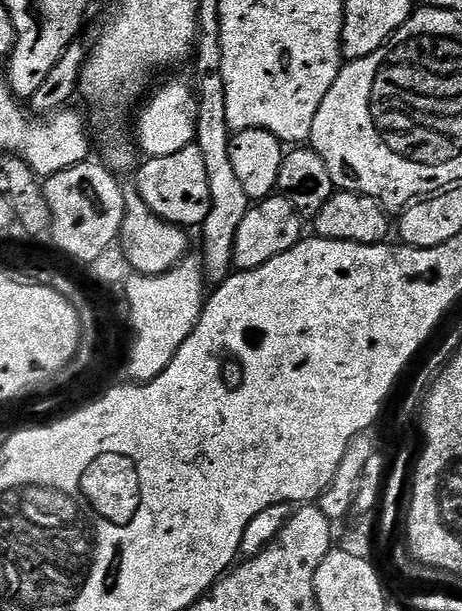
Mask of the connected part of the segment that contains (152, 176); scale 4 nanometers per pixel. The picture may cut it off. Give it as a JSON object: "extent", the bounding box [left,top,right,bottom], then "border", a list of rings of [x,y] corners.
{"extent":[135,145,211,229],"border":[[[195,145],[179,149],[167,157],[149,157],[141,168],[138,166],[135,186],[139,197],[163,221],[173,223],[182,229],[200,228],[211,209],[211,185],[207,182],[207,165],[203,153]]]}

